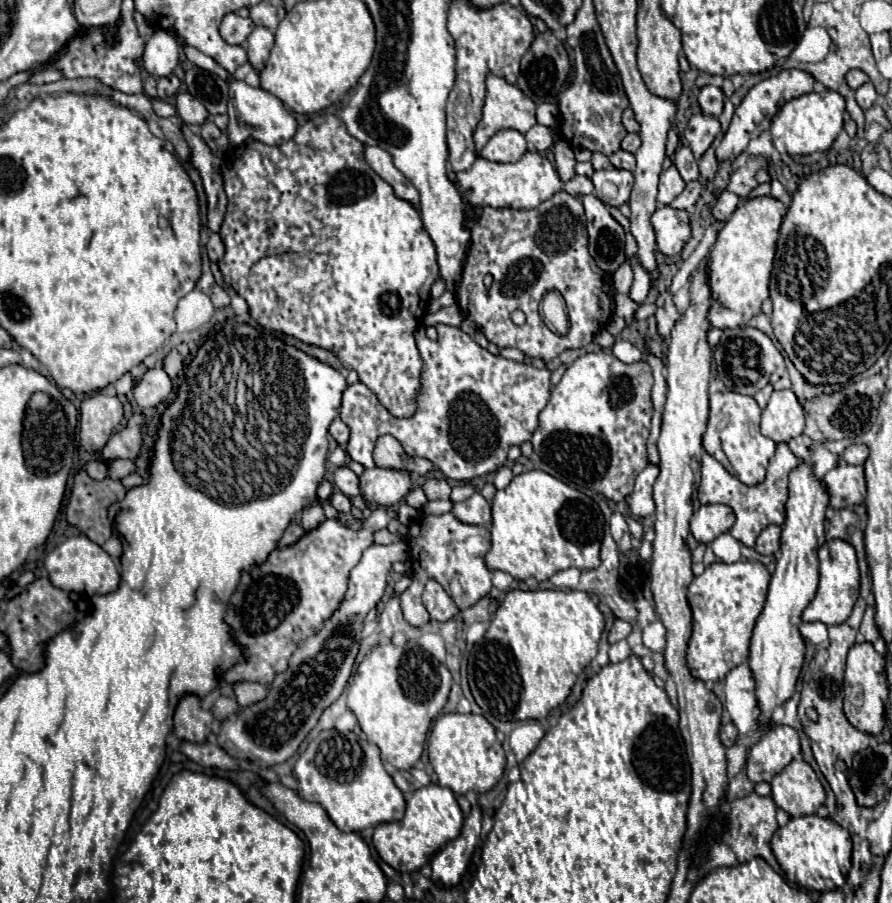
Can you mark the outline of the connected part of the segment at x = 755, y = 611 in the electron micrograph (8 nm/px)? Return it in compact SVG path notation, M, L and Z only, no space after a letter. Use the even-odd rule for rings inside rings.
M744 560L734 564L716 562L708 566L688 586L688 604L692 610L692 636L688 642L686 662L694 678L698 680L724 680L724 676L746 662L752 630L760 616L770 574L764 564Z

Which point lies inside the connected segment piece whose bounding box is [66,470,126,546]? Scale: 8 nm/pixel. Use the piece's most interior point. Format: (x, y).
(86, 510)

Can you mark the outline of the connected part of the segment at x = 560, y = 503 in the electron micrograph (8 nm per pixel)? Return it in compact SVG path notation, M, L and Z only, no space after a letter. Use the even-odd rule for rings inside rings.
M530 470L514 476L504 490L497 490L492 500L492 546L486 552L486 566L490 570L502 570L516 580L548 580L550 576L566 568L590 570L600 566L598 552L602 538L604 516L592 498L542 470Z

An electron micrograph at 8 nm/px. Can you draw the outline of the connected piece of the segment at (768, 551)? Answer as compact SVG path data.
M768 526L762 530L762 534L758 536L756 540L756 546L754 550L758 554L764 554L764 556L772 556L772 554L778 554L780 550L780 526Z

